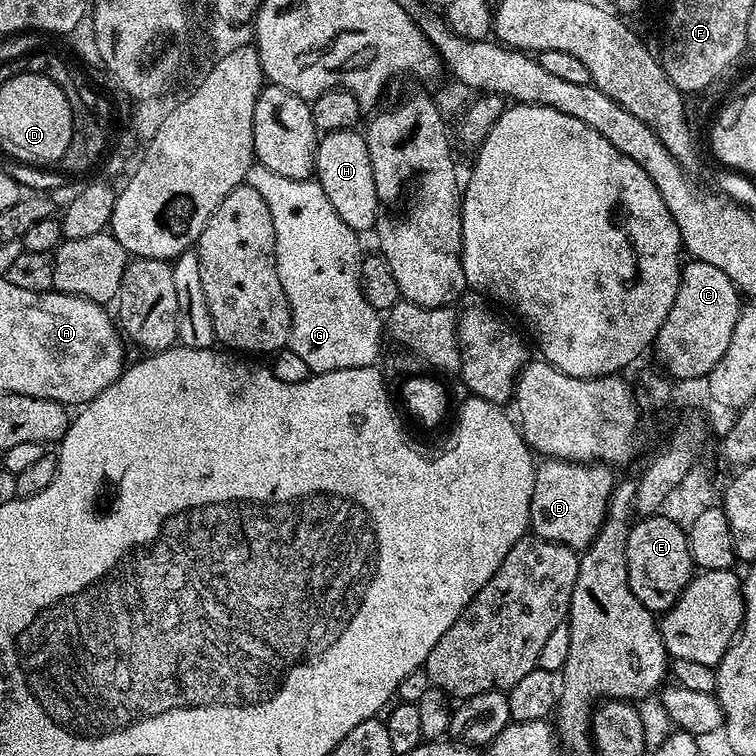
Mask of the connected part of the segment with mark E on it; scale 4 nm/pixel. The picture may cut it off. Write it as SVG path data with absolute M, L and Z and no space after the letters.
M665 514L637 519L626 542L626 570L630 590L653 614L670 611L682 590L692 581L694 565L688 534Z

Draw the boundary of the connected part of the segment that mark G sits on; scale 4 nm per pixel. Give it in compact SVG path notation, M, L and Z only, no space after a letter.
M254 162L246 182L258 190L258 194L262 194L266 206L270 206L270 218L274 218L276 269L292 311L290 346L294 354L306 361L312 374L373 367L380 356L382 316L374 310L374 306L370 306L370 302L366 302L360 289L361 237L350 226L346 226L342 218L338 218L338 210L330 206L330 198L326 198L326 190L322 190L319 179L282 178L282 174L274 174L274 170L266 170L266 166Z

